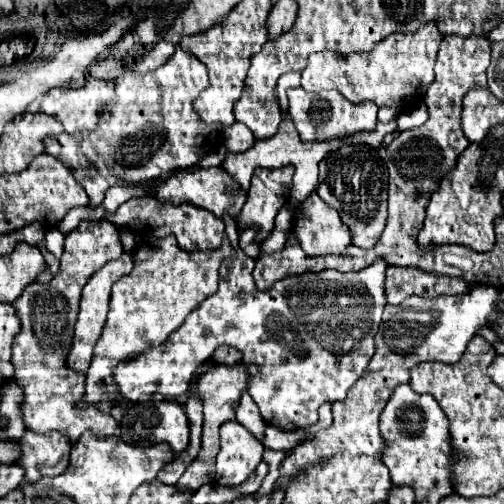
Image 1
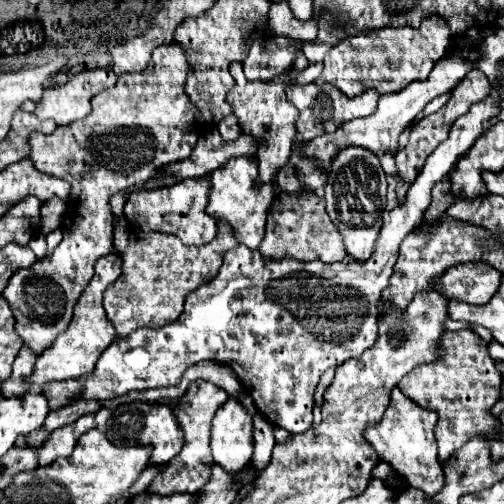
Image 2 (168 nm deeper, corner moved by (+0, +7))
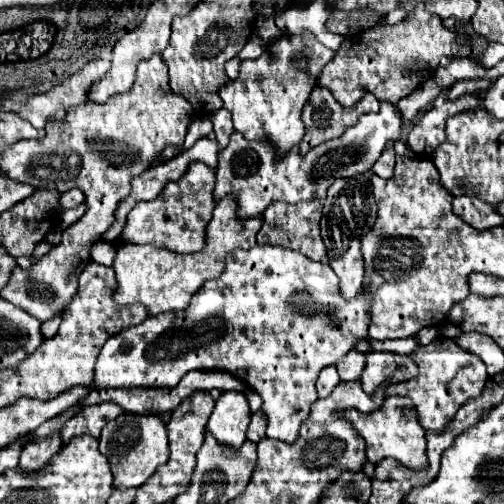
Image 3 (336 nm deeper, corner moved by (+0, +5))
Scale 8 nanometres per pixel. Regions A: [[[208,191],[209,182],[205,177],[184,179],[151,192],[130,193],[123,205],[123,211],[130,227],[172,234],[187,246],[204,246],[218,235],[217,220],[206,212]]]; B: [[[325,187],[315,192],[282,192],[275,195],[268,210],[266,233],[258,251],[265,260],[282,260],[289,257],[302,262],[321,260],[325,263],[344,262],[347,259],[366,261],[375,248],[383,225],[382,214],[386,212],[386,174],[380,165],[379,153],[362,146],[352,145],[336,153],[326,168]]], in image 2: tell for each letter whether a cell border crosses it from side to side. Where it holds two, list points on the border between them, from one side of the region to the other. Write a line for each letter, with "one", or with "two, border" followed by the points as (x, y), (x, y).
A: one
B: two, border (322, 188), (325, 212), (343, 236), (343, 243), (348, 257)

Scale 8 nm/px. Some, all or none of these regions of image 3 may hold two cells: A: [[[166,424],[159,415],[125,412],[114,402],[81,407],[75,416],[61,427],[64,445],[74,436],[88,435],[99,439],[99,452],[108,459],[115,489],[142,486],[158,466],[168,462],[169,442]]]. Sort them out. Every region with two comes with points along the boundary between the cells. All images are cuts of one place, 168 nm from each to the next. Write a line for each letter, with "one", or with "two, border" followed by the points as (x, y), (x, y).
A: two, border (125, 413), (109, 420), (100, 431), (99, 438)

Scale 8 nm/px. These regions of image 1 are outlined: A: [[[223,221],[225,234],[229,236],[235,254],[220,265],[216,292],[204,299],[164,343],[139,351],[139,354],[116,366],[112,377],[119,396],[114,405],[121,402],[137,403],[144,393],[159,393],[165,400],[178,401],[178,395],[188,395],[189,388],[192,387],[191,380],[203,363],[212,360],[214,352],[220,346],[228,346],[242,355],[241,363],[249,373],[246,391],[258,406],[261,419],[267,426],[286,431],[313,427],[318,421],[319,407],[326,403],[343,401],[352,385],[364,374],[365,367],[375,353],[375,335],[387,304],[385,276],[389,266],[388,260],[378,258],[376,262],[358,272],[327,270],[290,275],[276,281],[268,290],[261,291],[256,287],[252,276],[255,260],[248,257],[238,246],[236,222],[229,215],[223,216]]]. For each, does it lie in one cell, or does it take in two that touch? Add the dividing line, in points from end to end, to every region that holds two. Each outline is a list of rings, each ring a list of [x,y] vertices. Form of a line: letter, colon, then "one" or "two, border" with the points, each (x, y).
A: one

